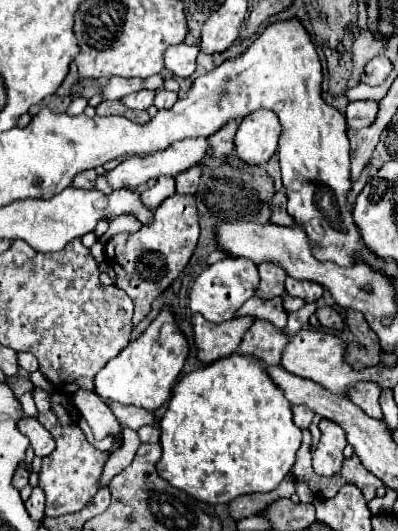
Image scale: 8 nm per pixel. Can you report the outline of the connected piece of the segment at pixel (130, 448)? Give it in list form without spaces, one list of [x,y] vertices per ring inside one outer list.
[[[123,427],[123,443],[107,459],[107,463],[103,467],[103,473],[101,473],[101,479],[99,479],[99,485],[97,485],[99,489],[107,487],[111,477],[115,477],[119,471],[123,471],[131,463],[131,459],[133,459],[139,445],[141,445],[141,441],[139,441],[137,433],[129,427]]]

